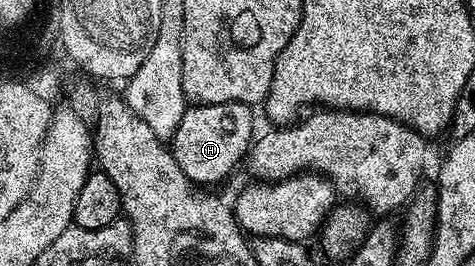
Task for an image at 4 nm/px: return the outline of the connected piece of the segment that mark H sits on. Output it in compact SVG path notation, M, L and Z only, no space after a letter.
M245 102L197 103L187 107L184 116L181 117L180 125L170 139L170 147L176 164L188 176L190 182L198 186L209 186L208 184L212 182L220 181L241 158L243 161L247 157L256 134L250 110L251 107Z

